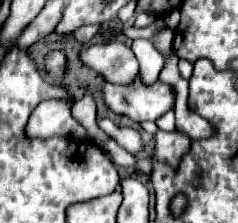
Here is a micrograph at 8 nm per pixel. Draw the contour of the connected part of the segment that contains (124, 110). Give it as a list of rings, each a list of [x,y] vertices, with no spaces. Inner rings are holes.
[[[139,75],[129,85],[103,83],[101,95],[109,111],[125,115],[135,123],[157,121],[175,105],[175,97],[171,95],[169,85],[161,83],[159,79],[151,85],[145,85]]]

